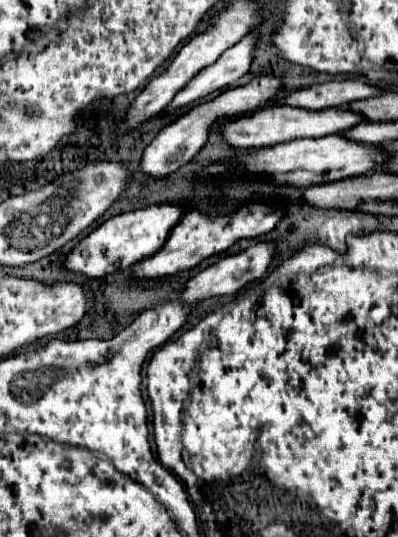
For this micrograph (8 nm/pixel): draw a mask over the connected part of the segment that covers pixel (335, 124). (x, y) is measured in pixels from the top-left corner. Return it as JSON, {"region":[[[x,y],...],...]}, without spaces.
{"region":[[[267,105],[251,115],[243,115],[235,121],[229,121],[223,125],[221,133],[225,141],[233,147],[271,147],[275,143],[285,143],[301,137],[325,137],[325,135],[335,135],[343,133],[343,129],[351,129],[359,123],[367,121],[365,117],[359,117],[359,113],[347,113],[347,109],[341,107],[331,107],[331,109],[321,109],[321,111],[309,111],[309,109],[299,109],[299,107],[289,107],[289,105]]]}

